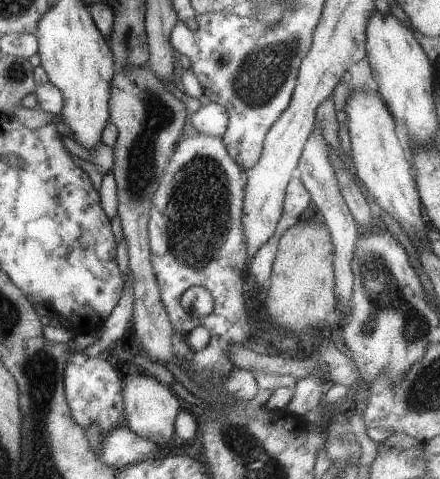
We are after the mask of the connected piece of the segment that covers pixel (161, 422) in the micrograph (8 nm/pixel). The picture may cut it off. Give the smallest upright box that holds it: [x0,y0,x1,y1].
[122,374,184,447]

